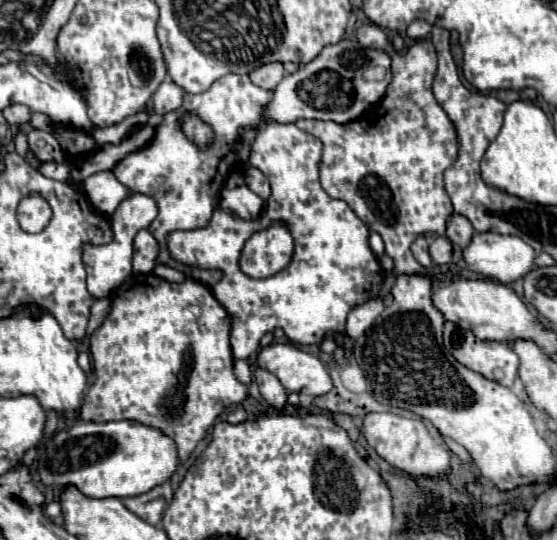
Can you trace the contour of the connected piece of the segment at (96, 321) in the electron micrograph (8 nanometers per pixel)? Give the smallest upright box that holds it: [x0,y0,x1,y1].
[86,298,111,337]

